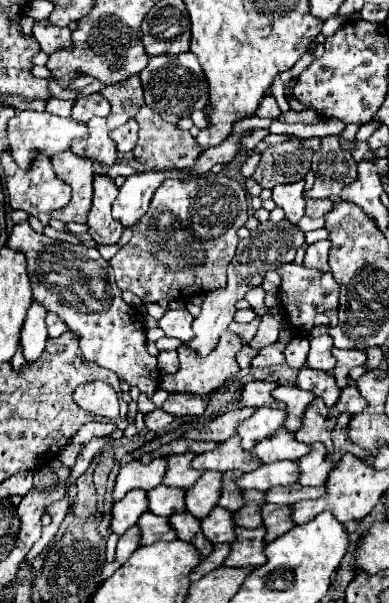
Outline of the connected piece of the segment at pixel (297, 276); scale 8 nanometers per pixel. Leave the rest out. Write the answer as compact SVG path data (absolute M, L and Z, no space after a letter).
M283 264L277 268L281 276L279 300L287 312L287 320L299 330L309 332L313 328L313 320L317 314L329 316L329 326L337 324L337 300L339 300L339 284L335 284L331 272L315 272L305 266Z

